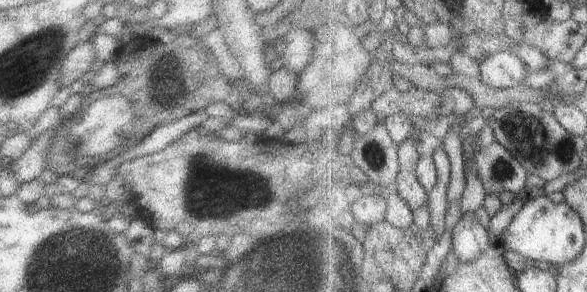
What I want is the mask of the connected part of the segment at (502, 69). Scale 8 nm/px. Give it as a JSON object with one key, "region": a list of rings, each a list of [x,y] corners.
{"region":[[[499,51],[479,62],[479,74],[479,79],[494,89],[515,91],[529,71],[514,52]]]}

